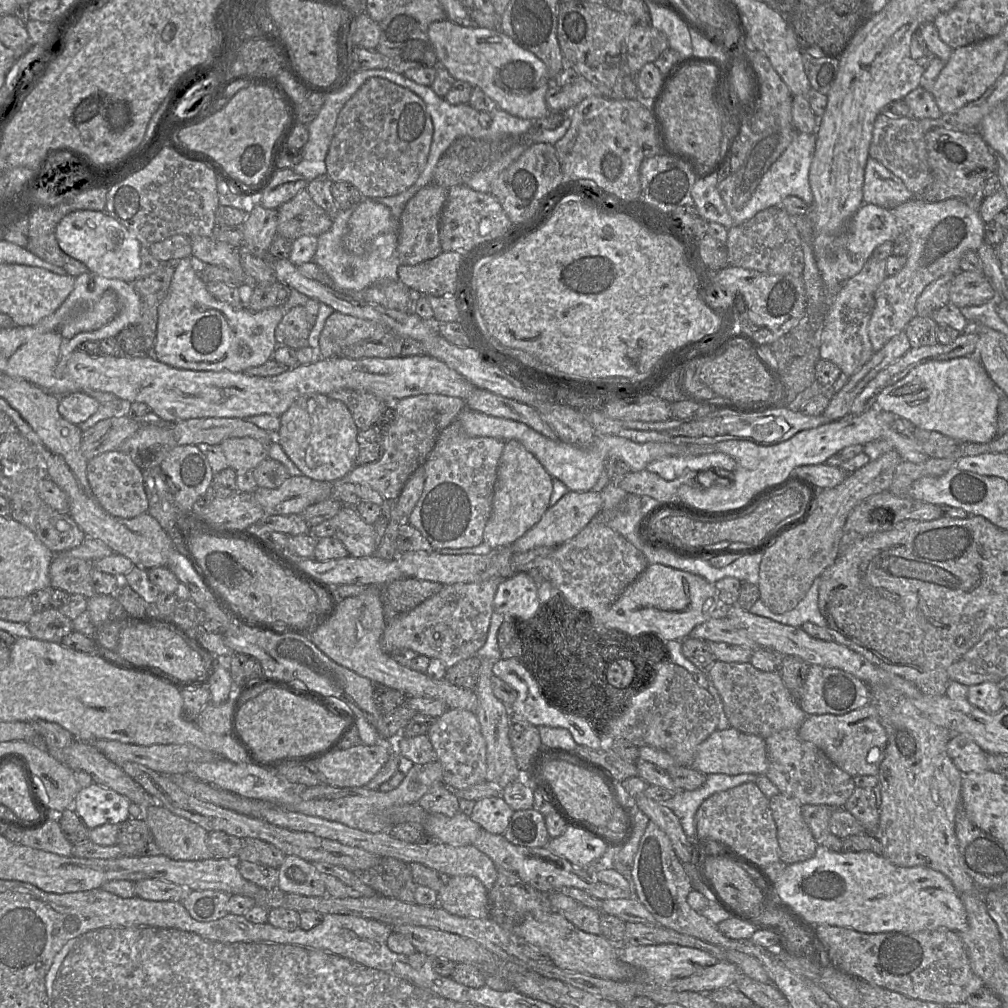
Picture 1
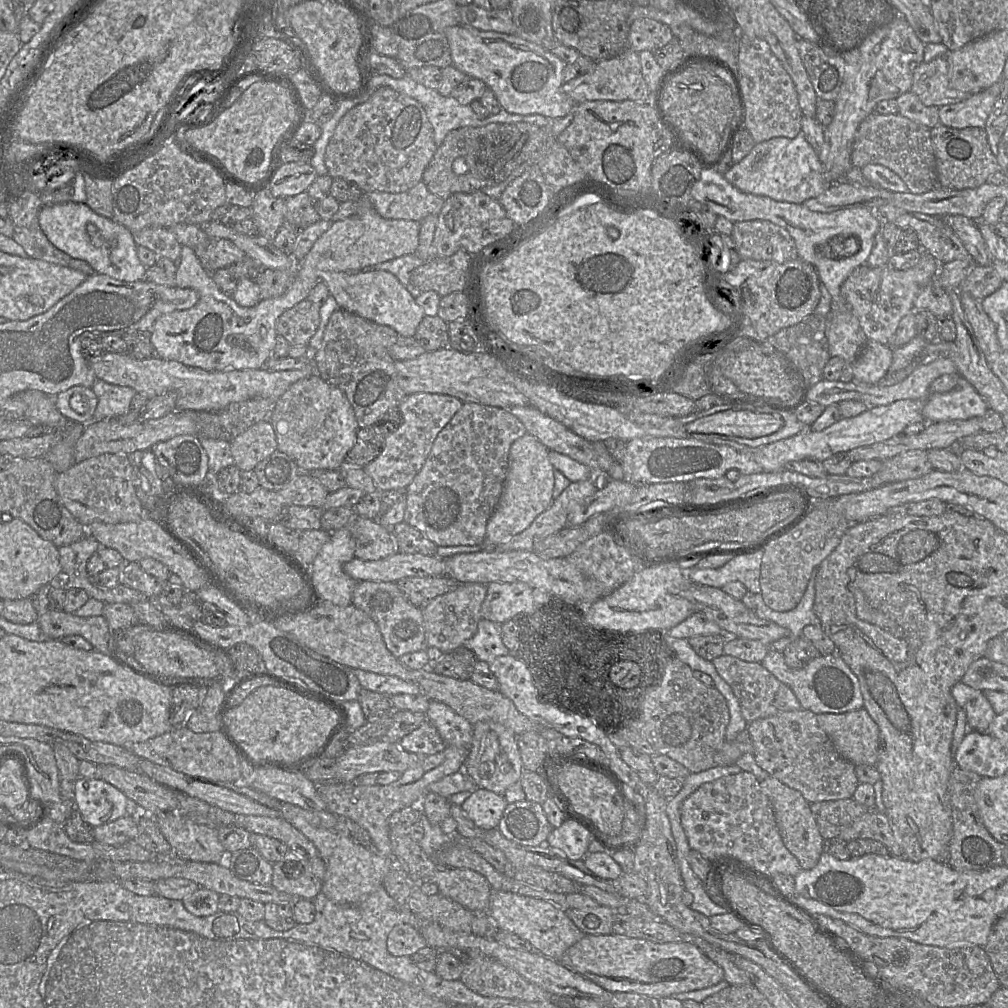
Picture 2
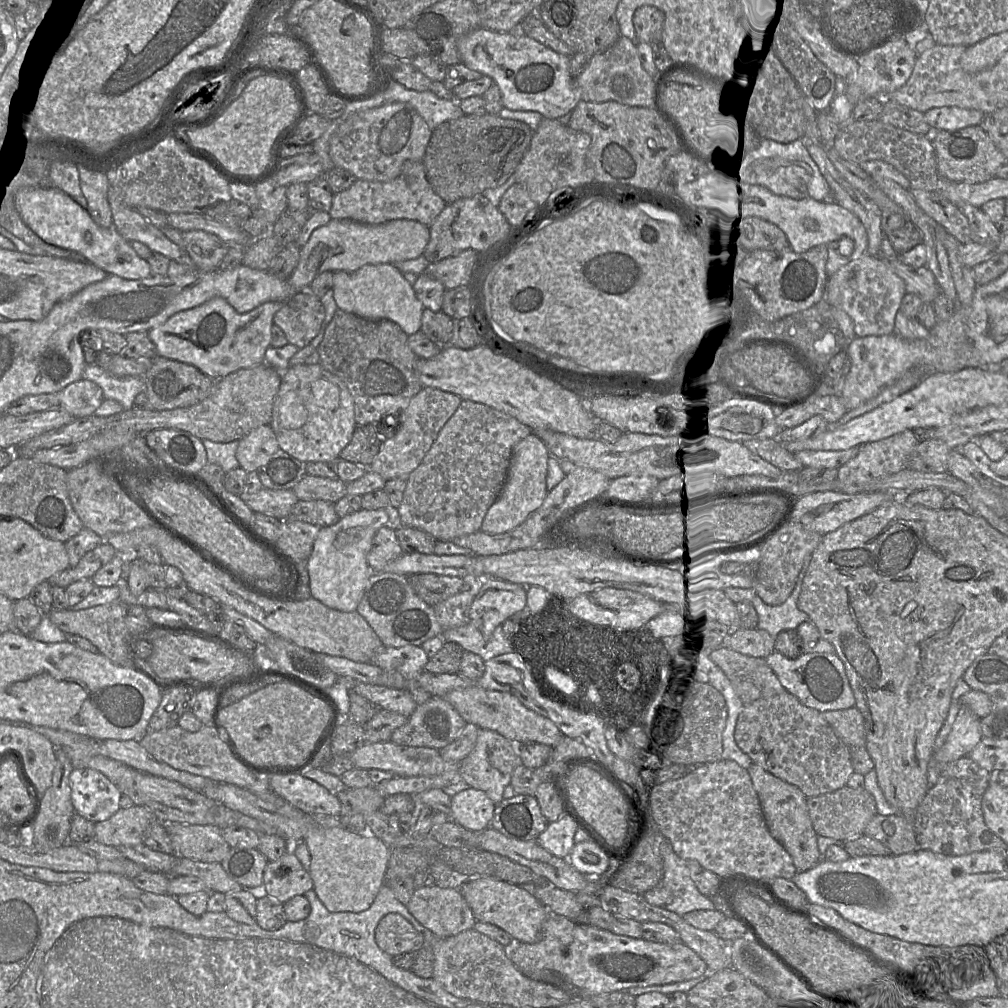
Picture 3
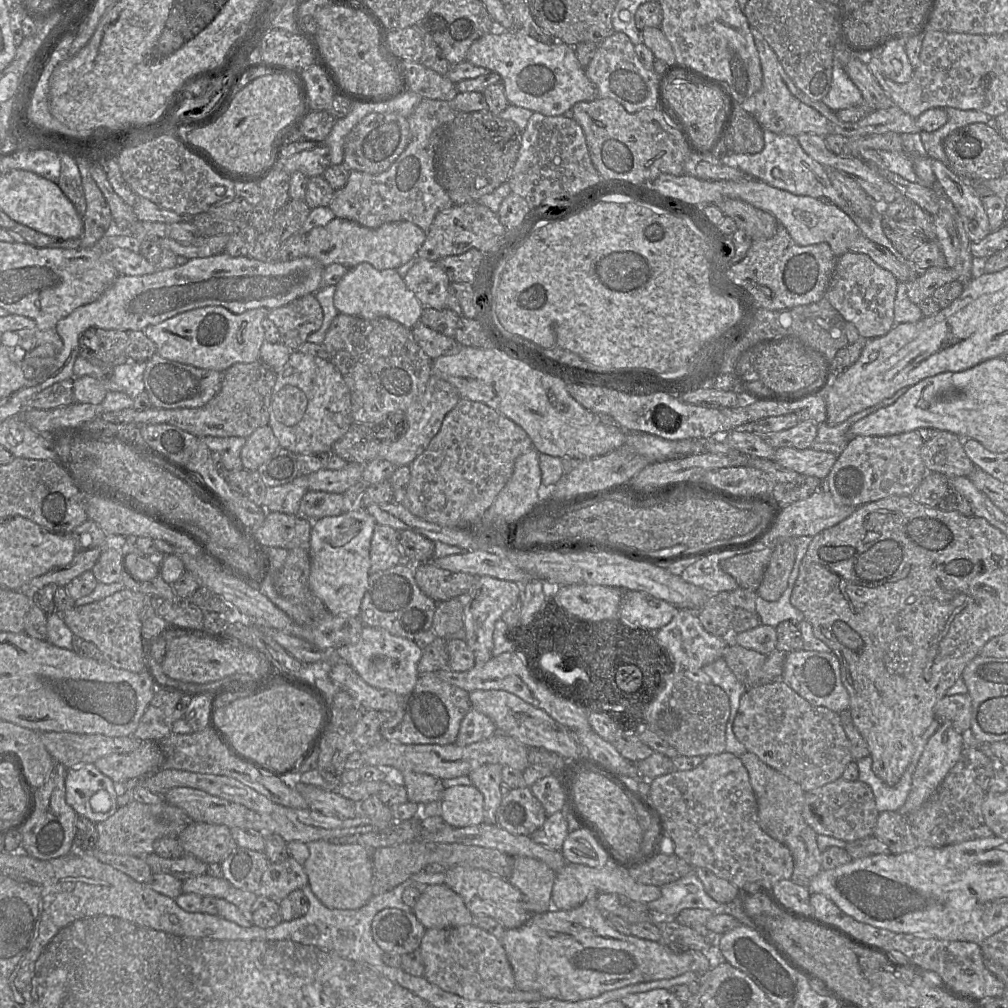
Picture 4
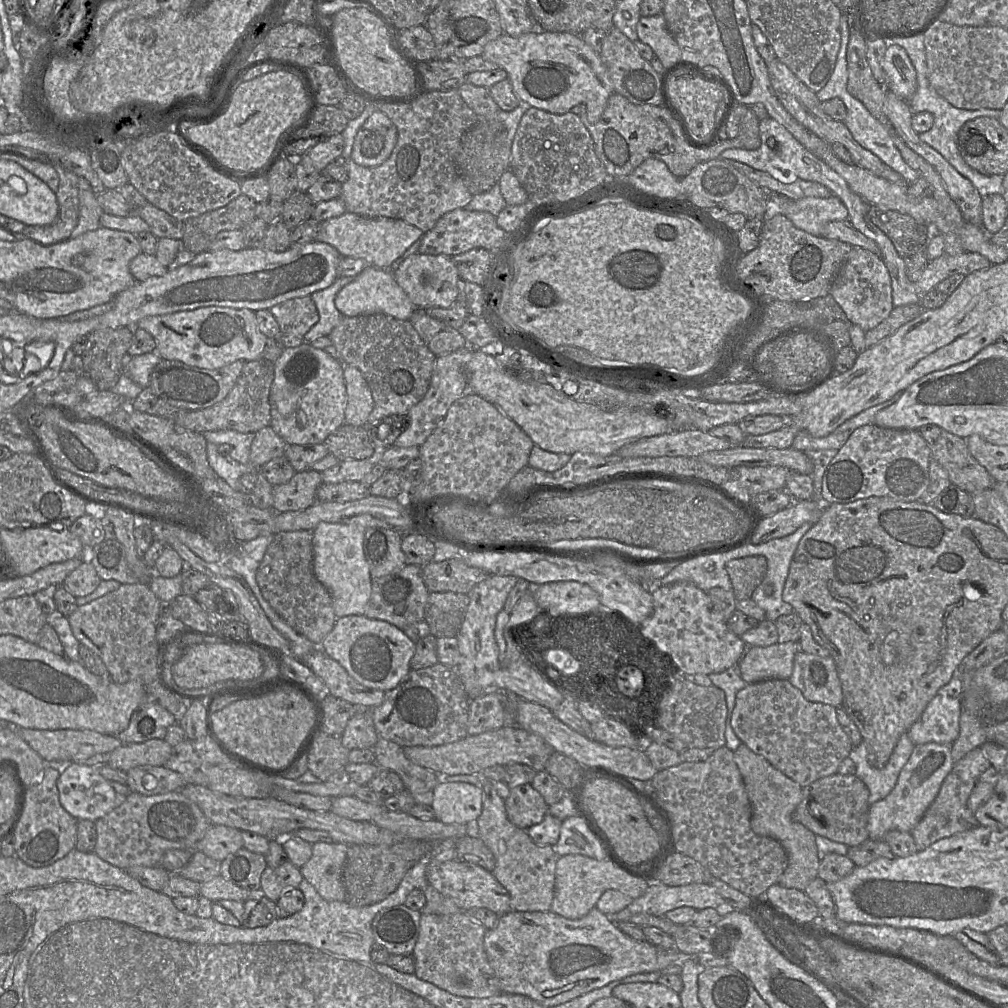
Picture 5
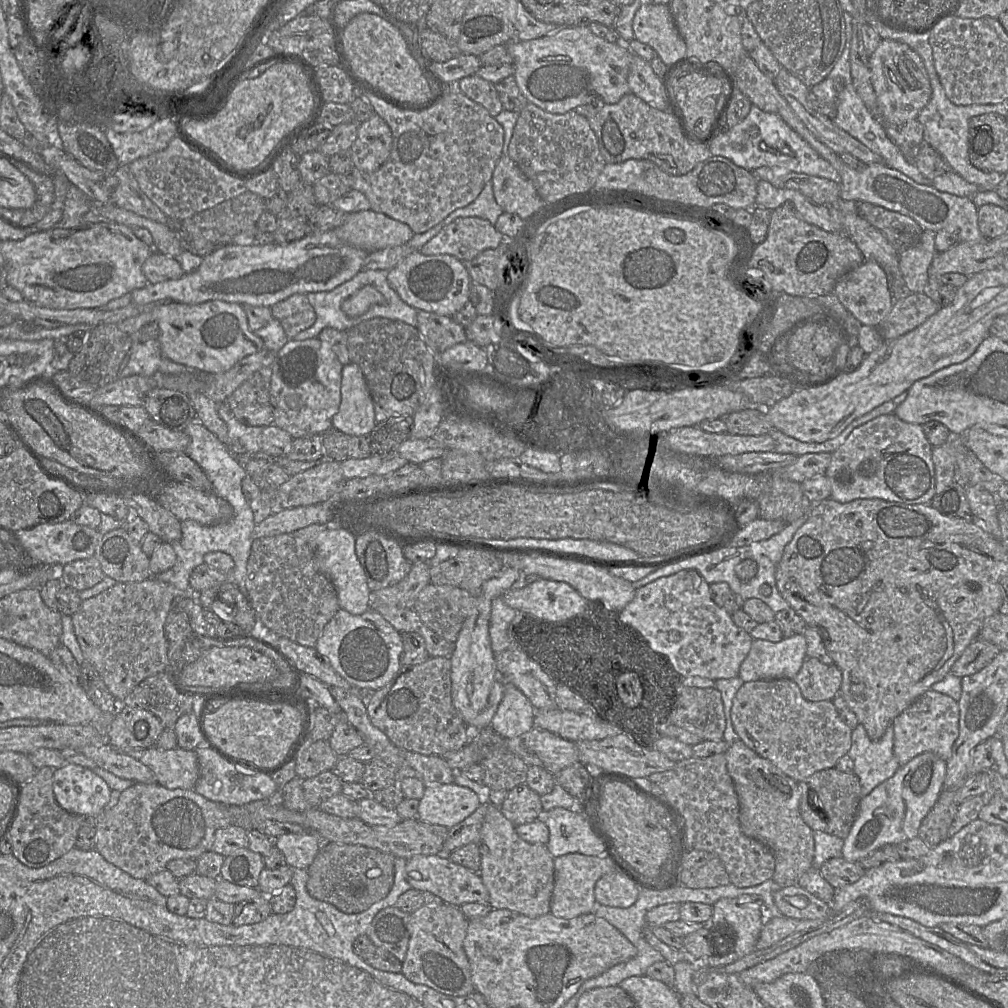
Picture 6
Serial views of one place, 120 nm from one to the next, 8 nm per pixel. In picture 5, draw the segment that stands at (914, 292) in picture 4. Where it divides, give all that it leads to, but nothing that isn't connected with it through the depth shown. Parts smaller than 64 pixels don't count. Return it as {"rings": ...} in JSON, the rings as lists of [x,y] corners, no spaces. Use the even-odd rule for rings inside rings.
{"rings":[[[963,252],[958,255],[944,253],[927,263],[915,285],[920,295],[925,294],[949,276],[955,274],[967,276],[972,272],[987,269],[991,265],[992,263],[979,253]]]}

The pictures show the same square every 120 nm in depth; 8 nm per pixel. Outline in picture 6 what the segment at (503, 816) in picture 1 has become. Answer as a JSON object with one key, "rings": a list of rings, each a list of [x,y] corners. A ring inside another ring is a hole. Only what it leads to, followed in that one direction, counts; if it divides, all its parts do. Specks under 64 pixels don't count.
{"rings":[[[453,783],[426,785],[424,796],[419,801],[418,820],[450,829],[470,816],[480,804],[479,796],[467,787]]]}

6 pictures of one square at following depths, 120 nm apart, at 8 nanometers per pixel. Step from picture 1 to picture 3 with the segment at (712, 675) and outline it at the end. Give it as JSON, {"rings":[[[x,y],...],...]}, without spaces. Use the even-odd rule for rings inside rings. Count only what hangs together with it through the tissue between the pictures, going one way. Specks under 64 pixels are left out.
{"rings":[[[726,646],[710,651],[712,660],[730,681],[743,707],[785,691],[764,658],[743,655]]]}

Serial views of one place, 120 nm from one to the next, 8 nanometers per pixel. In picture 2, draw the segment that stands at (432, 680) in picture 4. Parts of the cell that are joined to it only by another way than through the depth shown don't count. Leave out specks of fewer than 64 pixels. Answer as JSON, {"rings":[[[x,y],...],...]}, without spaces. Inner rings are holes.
{"rings":[[[426,720],[419,728],[403,737],[398,747],[420,756],[430,756],[442,752],[447,745],[442,740],[436,727]]]}

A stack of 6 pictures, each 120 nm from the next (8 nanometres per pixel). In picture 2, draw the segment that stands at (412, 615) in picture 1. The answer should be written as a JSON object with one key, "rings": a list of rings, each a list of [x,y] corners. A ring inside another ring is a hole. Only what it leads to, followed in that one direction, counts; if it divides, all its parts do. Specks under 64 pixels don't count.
{"rings":[[[464,583],[455,590],[438,596],[422,608],[426,639],[429,647],[448,653],[473,637],[482,619],[481,607],[487,594],[487,584]]]}

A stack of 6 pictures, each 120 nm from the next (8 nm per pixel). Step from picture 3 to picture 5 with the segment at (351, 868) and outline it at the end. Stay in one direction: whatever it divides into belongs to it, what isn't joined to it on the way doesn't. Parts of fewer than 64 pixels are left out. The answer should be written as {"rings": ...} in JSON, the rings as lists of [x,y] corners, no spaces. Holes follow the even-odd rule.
{"rings":[[[317,842],[312,845],[312,856],[300,871],[327,901],[347,901],[343,870],[349,845],[344,843]]]}

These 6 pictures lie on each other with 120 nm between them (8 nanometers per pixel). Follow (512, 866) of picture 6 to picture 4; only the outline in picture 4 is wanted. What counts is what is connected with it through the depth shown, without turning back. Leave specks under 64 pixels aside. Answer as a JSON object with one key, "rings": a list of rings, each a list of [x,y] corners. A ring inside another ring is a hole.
{"rings":[[[485,764],[472,771],[468,776],[484,797],[484,823],[496,824],[496,811],[503,795],[501,792],[502,769],[500,764]],[[514,857],[509,882],[520,890],[526,908],[532,913],[544,913],[552,909],[552,889],[556,872],[545,863],[529,857]]]}

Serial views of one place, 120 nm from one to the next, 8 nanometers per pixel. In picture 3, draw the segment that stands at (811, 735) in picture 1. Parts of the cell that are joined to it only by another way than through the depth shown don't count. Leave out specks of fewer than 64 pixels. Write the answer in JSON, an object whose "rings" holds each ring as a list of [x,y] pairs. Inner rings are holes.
{"rings":[[[856,708],[823,712],[824,719],[848,747],[866,747],[865,720]]]}

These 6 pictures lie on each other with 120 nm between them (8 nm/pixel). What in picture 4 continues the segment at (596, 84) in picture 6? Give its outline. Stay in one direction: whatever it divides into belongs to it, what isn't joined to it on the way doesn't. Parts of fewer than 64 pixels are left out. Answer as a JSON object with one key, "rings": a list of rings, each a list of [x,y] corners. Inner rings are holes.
{"rings":[[[494,23],[491,33],[472,43],[466,61],[498,73],[510,105],[545,116],[561,116],[576,103],[597,98],[597,89],[580,66],[574,47],[559,41],[545,44],[521,30],[506,30]]]}

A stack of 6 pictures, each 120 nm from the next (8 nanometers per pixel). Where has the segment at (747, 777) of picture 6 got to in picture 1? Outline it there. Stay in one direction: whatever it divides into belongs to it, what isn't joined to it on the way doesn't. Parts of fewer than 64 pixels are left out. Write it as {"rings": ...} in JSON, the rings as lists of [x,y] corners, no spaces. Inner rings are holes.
{"rings":[[[782,793],[769,800],[777,827],[780,861],[790,865],[812,858],[819,842],[803,819],[803,804]]]}

